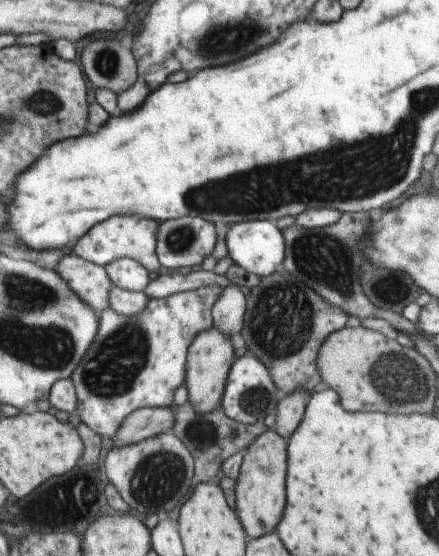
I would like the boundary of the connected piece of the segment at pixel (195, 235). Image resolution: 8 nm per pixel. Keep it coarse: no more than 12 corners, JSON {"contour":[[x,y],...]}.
{"contour":[[204,216],[159,223],[155,250],[170,271],[201,268],[214,251]]}

